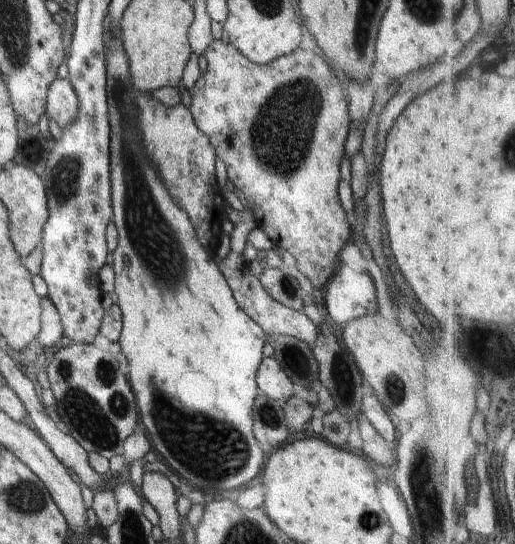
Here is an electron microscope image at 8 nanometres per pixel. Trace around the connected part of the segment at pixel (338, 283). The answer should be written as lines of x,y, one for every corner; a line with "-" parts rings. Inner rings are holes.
343,263
327,283
326,309
340,326
363,317
379,314
376,285
367,271
354,271

